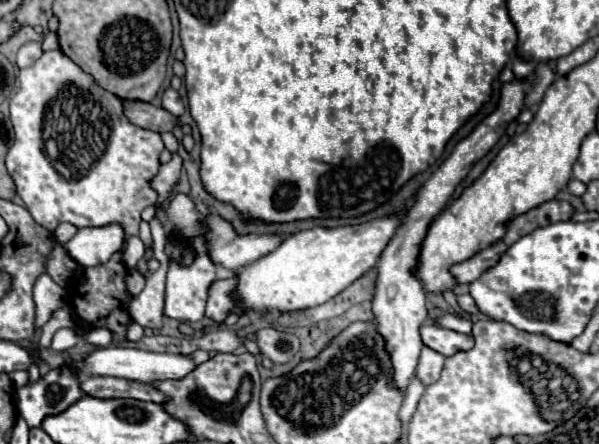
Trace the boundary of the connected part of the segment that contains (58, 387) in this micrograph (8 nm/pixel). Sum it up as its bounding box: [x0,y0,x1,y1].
[18,367,82,427]

